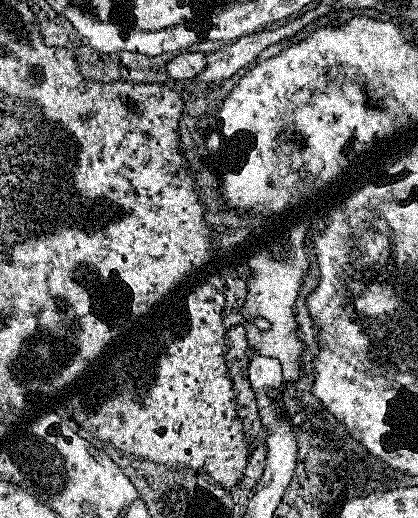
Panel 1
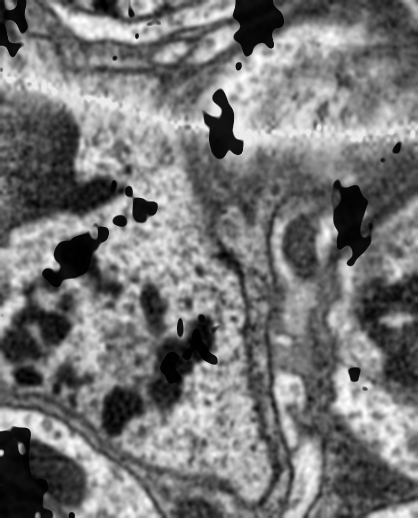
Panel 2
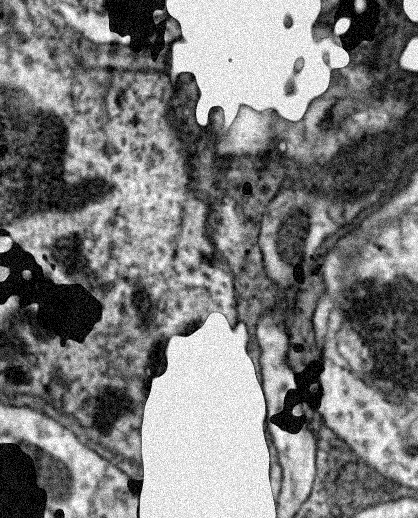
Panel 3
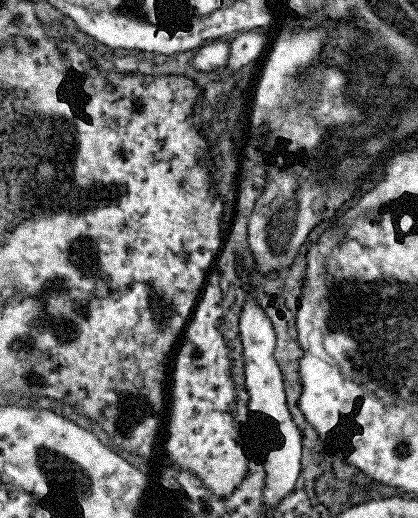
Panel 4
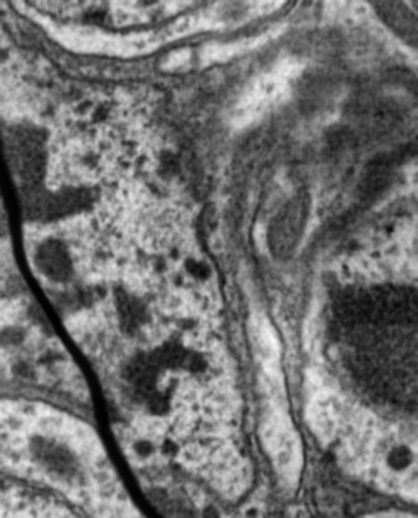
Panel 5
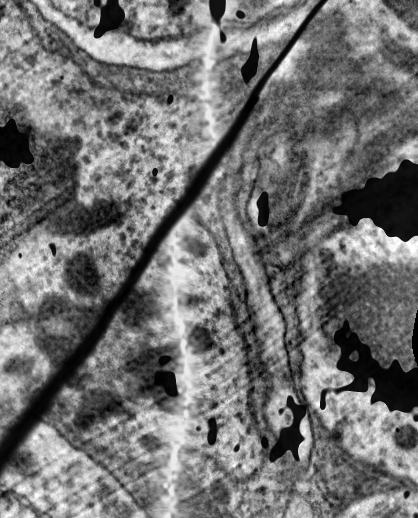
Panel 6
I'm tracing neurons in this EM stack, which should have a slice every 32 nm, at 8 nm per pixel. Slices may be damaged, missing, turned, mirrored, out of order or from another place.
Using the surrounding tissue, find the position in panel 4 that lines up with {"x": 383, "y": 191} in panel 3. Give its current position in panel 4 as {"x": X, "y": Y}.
{"x": 363, "y": 187}

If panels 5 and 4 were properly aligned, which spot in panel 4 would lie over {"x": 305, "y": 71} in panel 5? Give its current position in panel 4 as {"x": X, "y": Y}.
{"x": 295, "y": 62}

